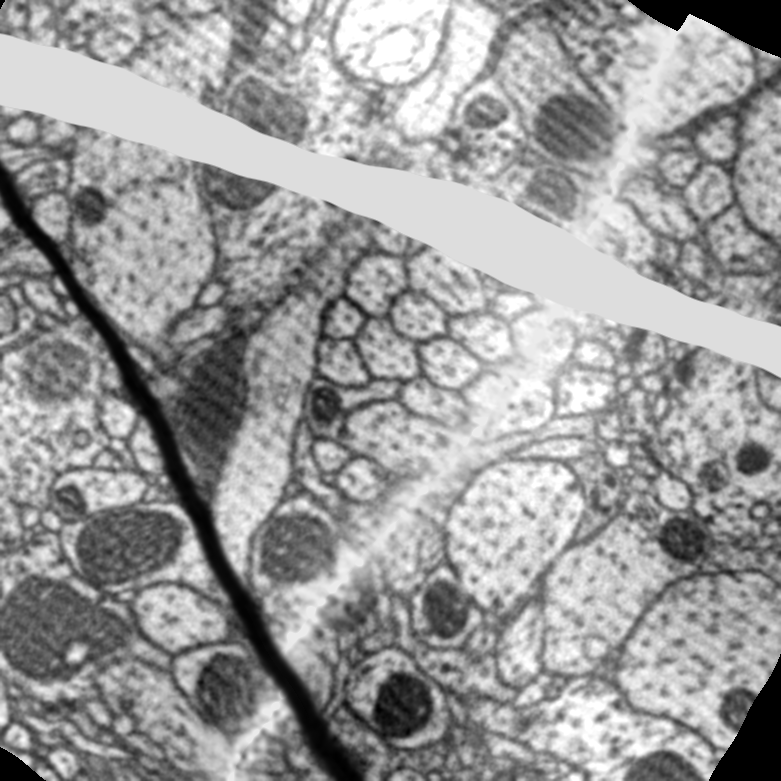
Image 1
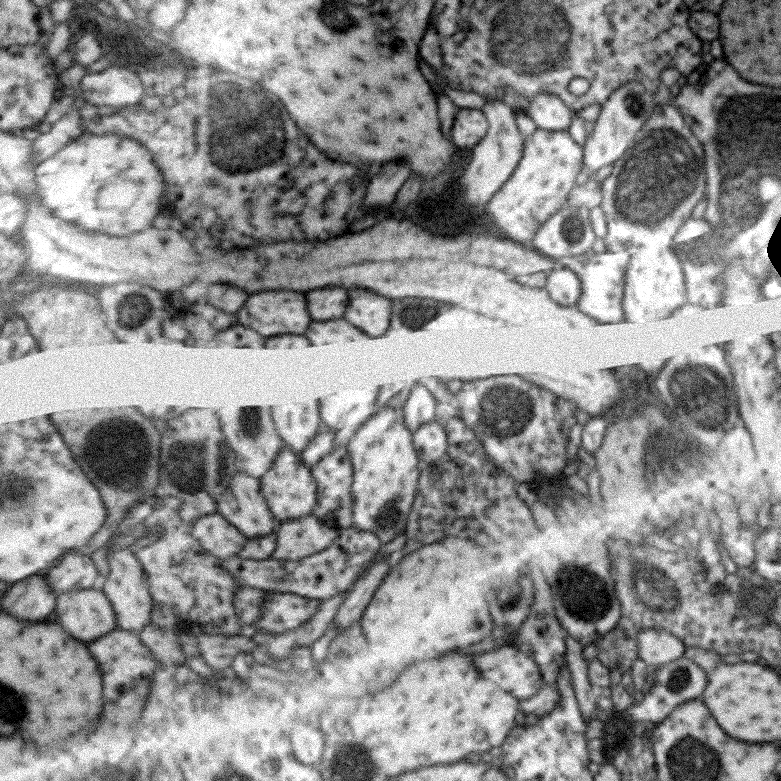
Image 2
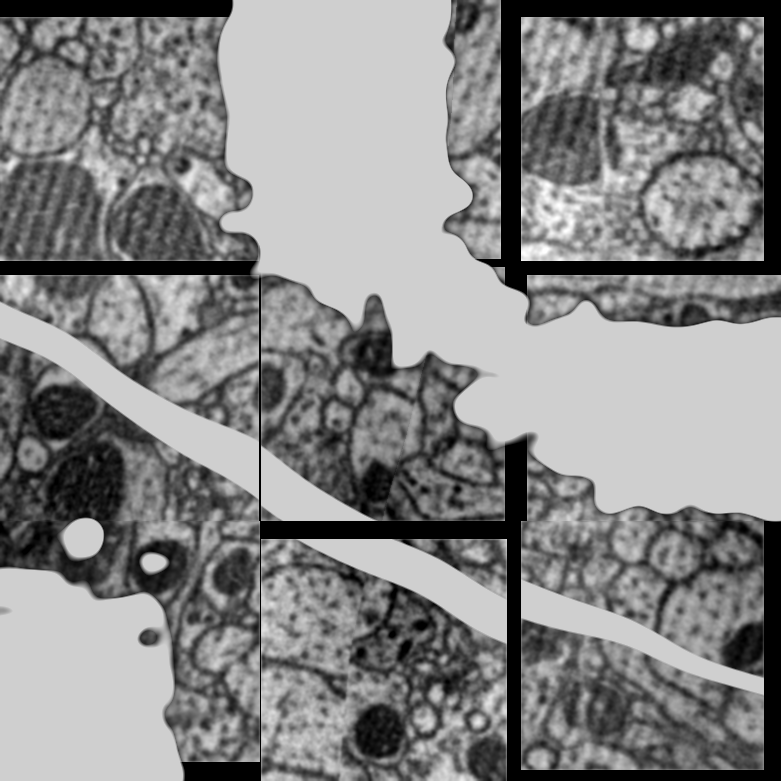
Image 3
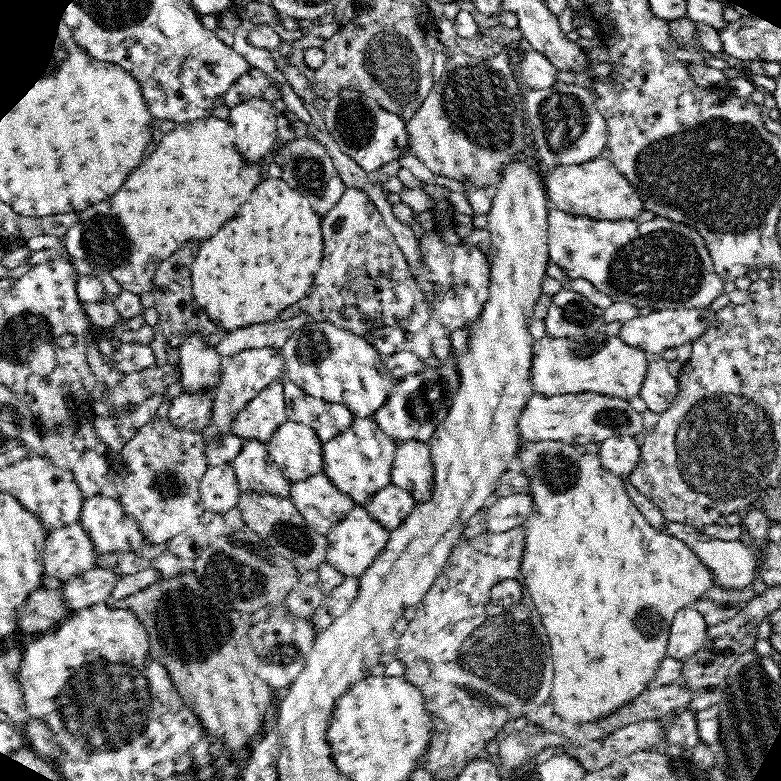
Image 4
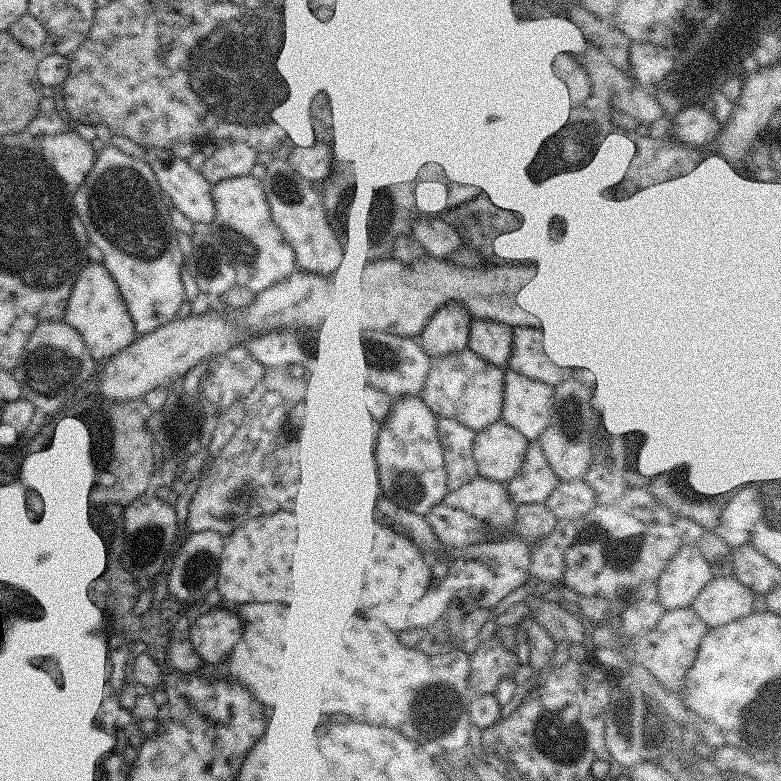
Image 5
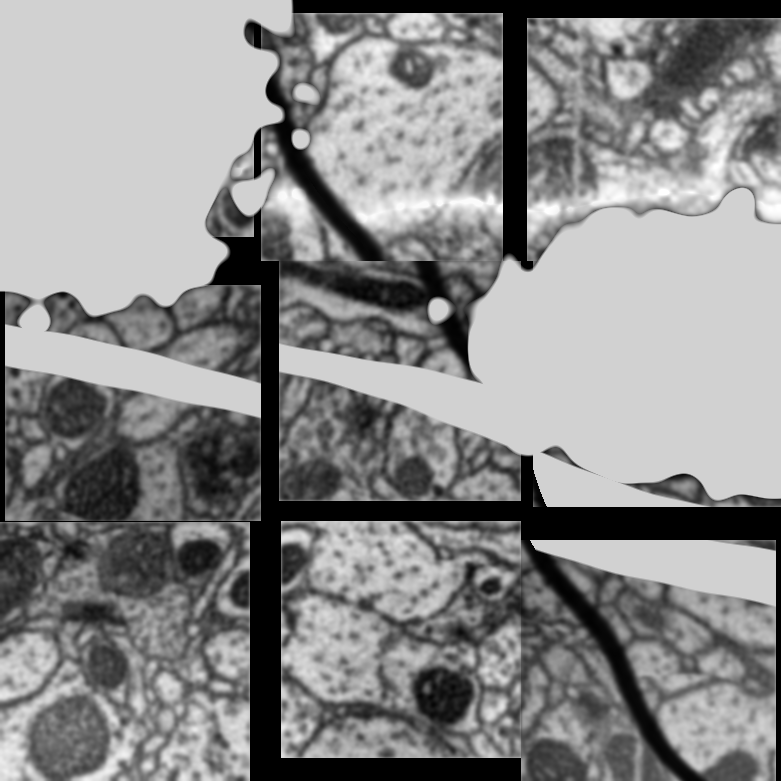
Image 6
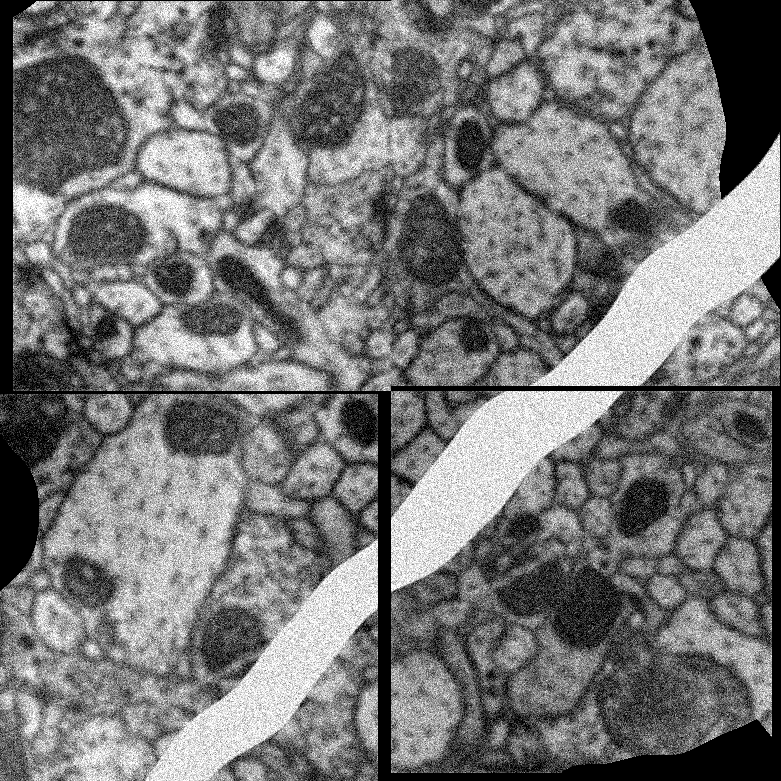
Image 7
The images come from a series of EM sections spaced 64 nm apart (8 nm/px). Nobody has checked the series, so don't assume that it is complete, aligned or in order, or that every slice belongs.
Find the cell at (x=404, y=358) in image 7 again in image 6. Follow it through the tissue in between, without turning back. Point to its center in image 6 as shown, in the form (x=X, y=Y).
(x=409, y=350)

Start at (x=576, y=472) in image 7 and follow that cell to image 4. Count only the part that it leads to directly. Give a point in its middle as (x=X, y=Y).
(x=255, y=471)

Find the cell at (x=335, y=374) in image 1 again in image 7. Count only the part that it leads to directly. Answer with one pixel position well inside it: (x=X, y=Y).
(x=315, y=471)

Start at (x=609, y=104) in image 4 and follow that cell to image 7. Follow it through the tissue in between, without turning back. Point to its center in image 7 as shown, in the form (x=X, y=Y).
(x=63, y=116)

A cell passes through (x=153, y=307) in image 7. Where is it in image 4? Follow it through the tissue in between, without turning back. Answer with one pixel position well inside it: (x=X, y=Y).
(x=661, y=329)

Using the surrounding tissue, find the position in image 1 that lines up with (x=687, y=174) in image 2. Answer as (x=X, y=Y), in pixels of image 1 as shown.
(x=107, y=572)

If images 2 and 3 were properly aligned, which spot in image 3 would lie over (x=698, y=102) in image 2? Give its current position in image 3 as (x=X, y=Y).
(x=112, y=166)

